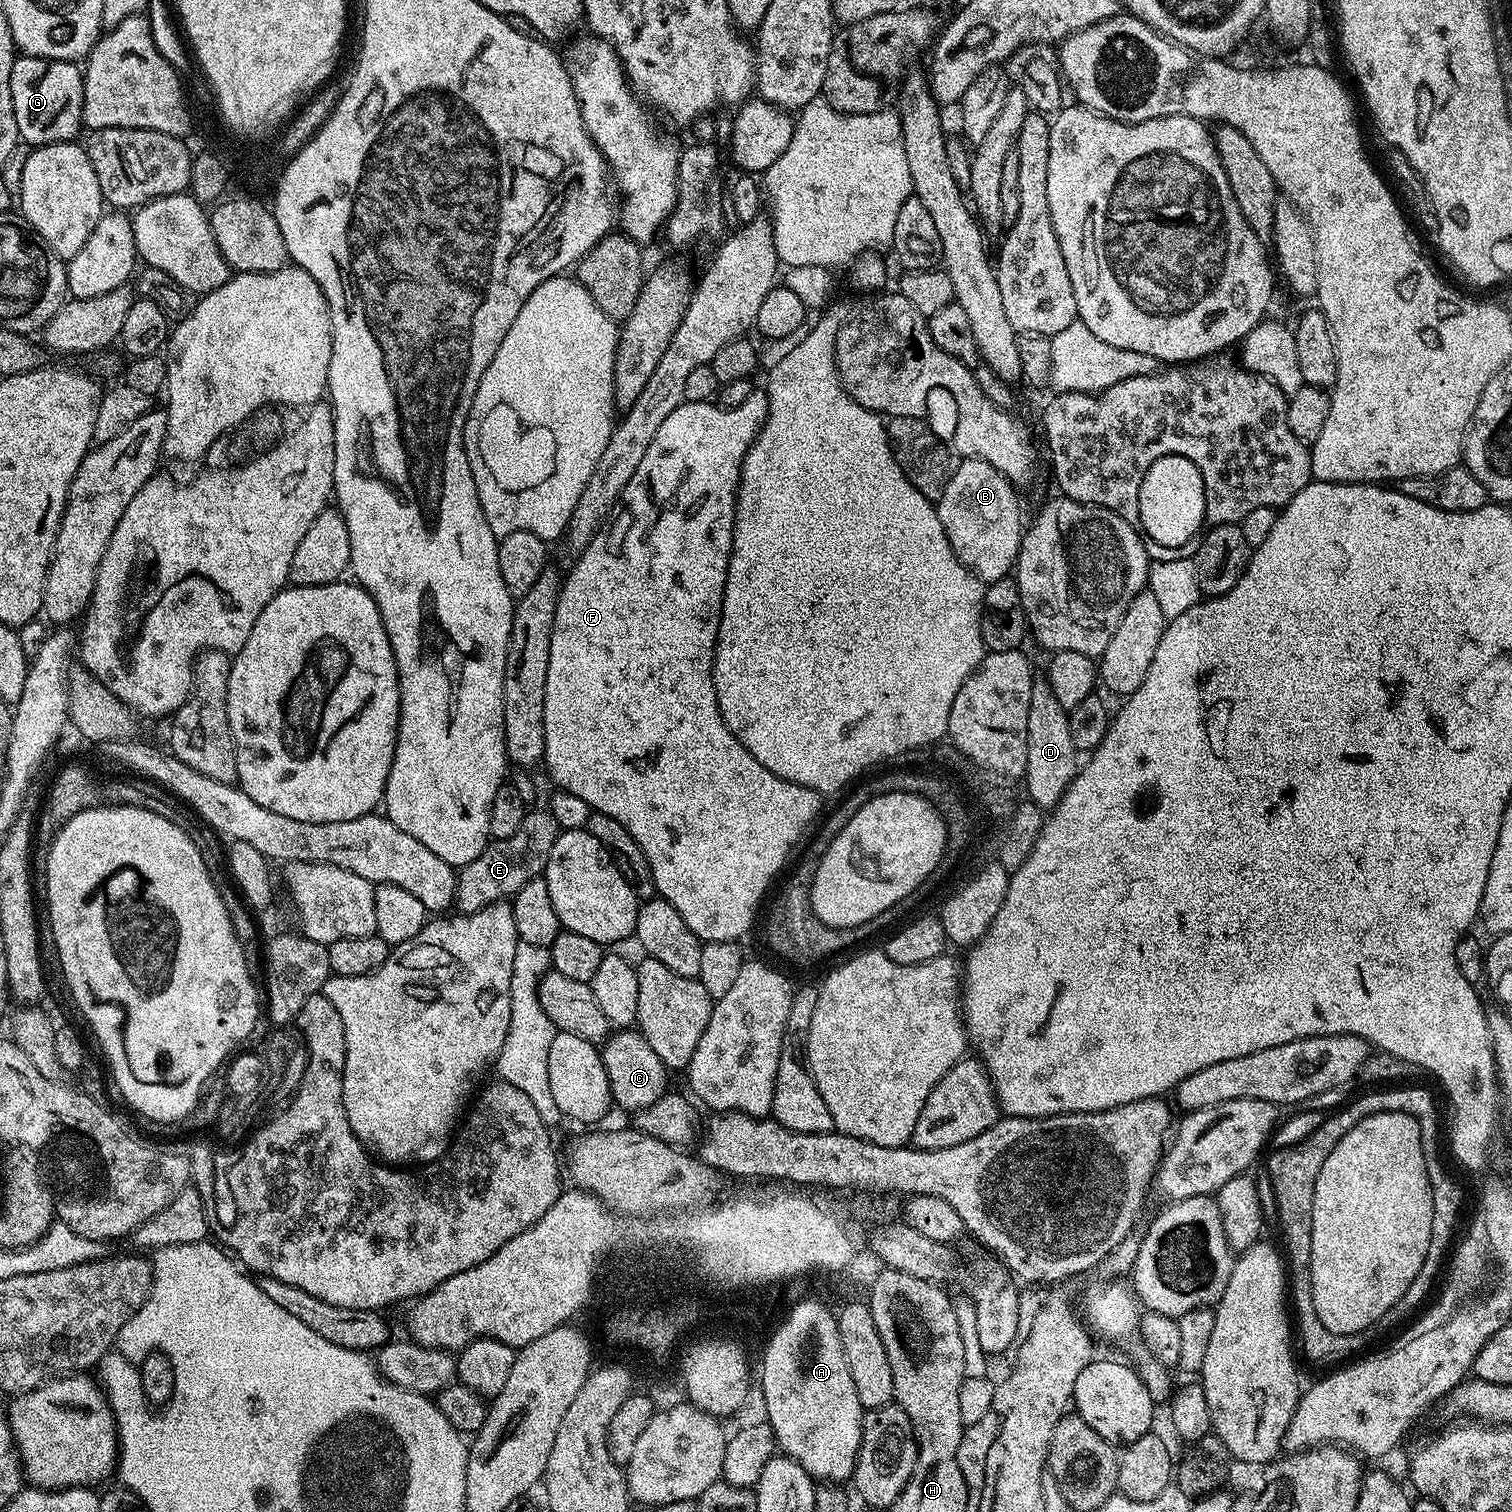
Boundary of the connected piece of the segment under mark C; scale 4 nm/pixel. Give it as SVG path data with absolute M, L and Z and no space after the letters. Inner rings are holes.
M616 1030L611 1033L600 1048L600 1057L606 1066L606 1078L610 1082L613 1105L625 1108L628 1114L640 1112L657 1102L669 1091L669 1069L665 1068L662 1058L650 1050L650 1042L639 1030Z

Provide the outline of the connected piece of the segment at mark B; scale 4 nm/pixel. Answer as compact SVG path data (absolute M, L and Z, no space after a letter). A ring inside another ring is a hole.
M961 459L959 461L960 465L953 467L951 469L948 485L946 490L942 494L942 498L938 501L935 501L936 513L938 518L942 522L942 530L946 530L946 538L950 542L950 546L954 550L954 554L958 557L963 564L968 567L973 574L978 577L979 580L983 580L985 585L990 585L995 582L995 580L1005 579L1015 569L1016 560L1020 556L1020 537L1022 535L1022 524L1020 528L1020 504L1016 501L1016 492L1017 489L1011 484L1006 477L1002 475L1000 471L997 470L990 462L985 460L966 460Z

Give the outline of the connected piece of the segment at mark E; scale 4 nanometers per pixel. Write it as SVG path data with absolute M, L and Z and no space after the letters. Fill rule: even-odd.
M547 810L541 812L525 811L522 826L510 834L510 838L492 840L474 862L459 869L456 878L455 907L461 913L477 912L491 904L499 904L515 896L526 882L543 876L550 862L550 850L554 850L554 842L560 837L562 829Z

